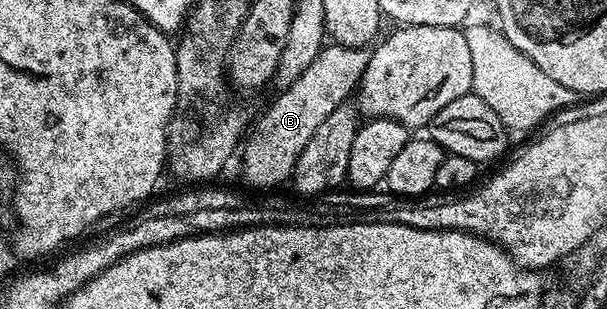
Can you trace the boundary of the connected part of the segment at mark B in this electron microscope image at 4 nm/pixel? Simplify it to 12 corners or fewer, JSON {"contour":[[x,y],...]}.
{"contour":[[323,46],[247,134],[242,177],[268,191],[357,90],[369,46]]}

